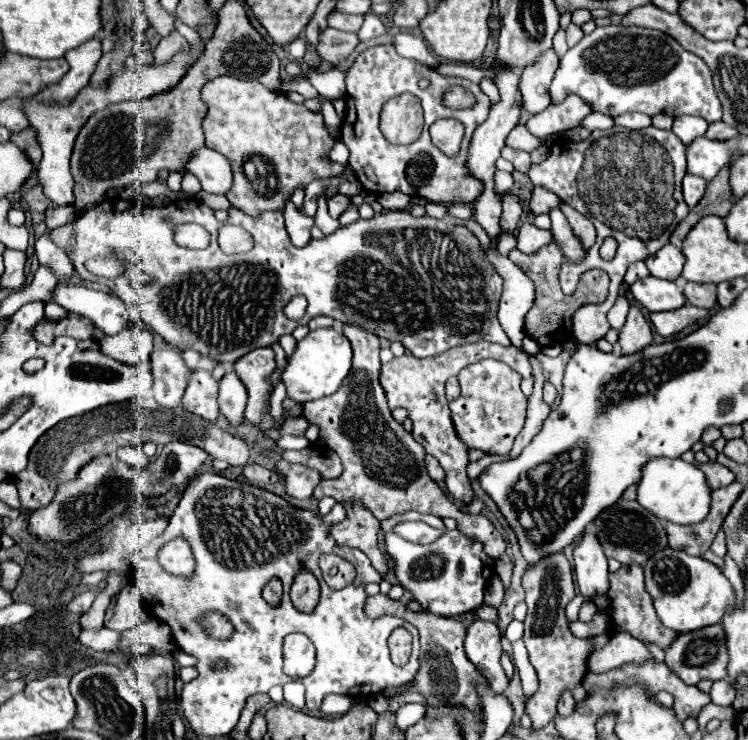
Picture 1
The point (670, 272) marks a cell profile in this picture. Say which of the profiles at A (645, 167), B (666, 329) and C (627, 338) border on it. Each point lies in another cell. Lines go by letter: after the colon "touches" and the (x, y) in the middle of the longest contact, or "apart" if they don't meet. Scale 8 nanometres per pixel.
A: touches (655, 251)
B: apart
C: apart

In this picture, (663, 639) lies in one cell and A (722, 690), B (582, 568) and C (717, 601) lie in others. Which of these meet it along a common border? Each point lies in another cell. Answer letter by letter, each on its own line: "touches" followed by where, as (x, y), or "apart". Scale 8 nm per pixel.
A: apart
B: touches (609, 583)
C: touches (653, 605)

